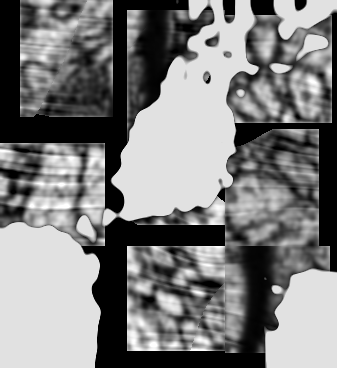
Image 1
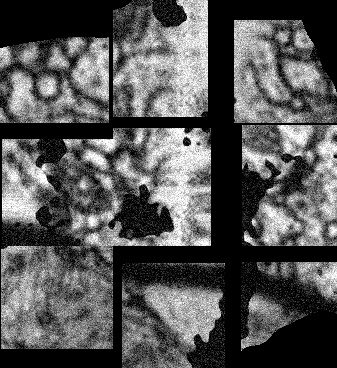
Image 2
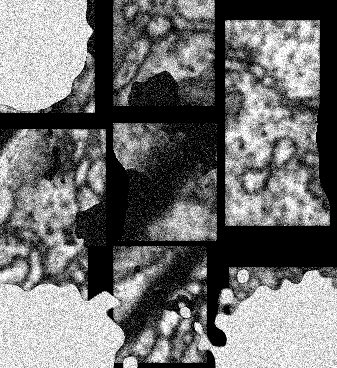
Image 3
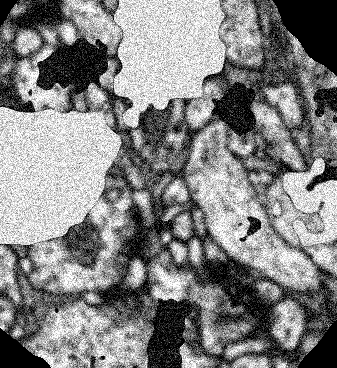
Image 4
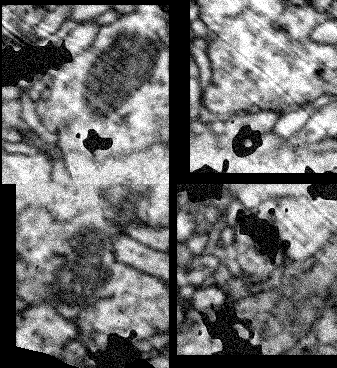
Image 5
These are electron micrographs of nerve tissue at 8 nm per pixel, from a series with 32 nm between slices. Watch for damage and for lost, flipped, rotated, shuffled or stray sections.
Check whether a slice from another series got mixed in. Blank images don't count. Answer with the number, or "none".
none

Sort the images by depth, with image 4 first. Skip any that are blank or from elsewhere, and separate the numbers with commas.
4, 2, 1, 3, 5

